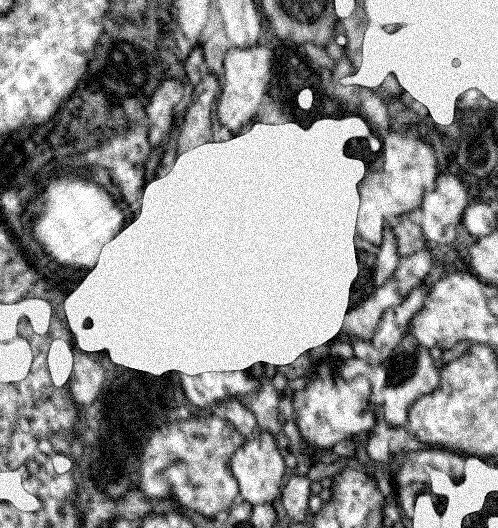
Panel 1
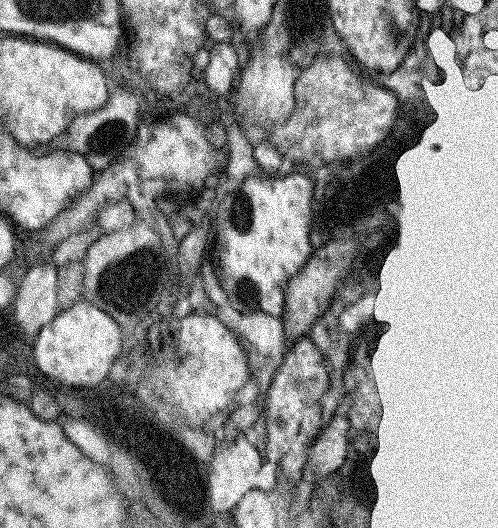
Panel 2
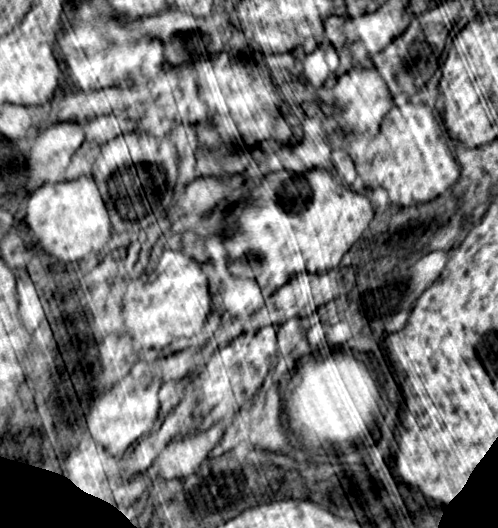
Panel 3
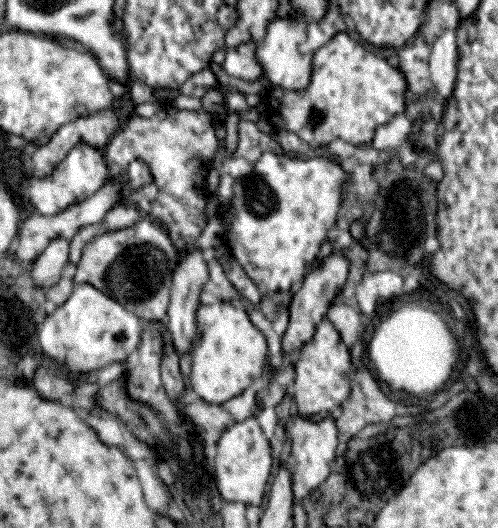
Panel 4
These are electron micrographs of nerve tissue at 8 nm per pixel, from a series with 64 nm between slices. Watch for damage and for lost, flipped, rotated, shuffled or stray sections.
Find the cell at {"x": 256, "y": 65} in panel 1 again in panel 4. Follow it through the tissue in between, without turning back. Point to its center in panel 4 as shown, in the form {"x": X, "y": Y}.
{"x": 243, "y": 462}

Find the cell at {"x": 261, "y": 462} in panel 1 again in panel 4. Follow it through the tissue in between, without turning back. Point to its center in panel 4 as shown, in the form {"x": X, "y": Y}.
{"x": 280, "y": 55}

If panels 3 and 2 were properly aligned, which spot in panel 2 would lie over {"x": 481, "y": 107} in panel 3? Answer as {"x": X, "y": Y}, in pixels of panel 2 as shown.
{"x": 381, "y": 27}

